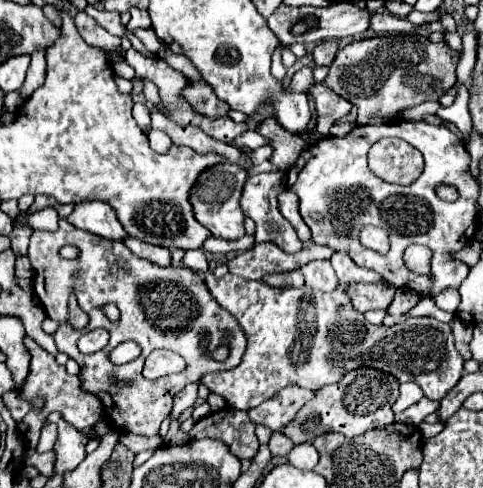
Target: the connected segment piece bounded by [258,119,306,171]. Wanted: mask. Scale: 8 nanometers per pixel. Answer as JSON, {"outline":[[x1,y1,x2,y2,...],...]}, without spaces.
{"outline":[[266,119,266,121,260,125,258,131,272,141,270,145,272,145,274,153,272,153,272,159,270,159,270,161,272,161,280,171,288,171,290,165,296,163,296,157,298,157,298,155,302,153,302,149,306,147,306,143,304,143,298,135,282,129,274,119]]}

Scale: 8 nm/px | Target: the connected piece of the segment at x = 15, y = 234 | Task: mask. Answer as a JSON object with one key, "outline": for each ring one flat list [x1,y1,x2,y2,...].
{"outline":[[14,225,14,231,10,233,10,239,12,239,12,251,16,255,24,255,26,253,28,241,30,241,30,233,32,233,30,227,18,227,18,225]]}

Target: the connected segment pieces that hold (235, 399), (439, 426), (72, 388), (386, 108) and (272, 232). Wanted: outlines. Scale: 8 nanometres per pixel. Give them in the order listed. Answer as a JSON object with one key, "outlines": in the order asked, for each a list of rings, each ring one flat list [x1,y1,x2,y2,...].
{"outlines":[[[334,253,332,265,336,267,338,287,330,293,314,291,308,287,278,289,278,287,266,285,264,281,248,281,248,279,242,279,236,275,224,275,222,279,216,279,210,271,206,271,208,291,218,301,220,307,230,311,238,319,238,323,248,339,248,345,246,345,242,363,238,367,234,367,230,371,220,371,220,373,208,373,202,377,202,383,212,393,222,395,230,407,248,411,248,409,260,405,262,401,270,399,274,393,284,389,288,383,296,383,300,387,316,391,324,385,340,381,340,377,344,377,344,373,348,373,352,369,372,367,372,369,380,369,384,373,392,373,400,383,414,381,416,385,420,385,420,389,424,391,424,395,428,399,440,401,458,383,458,379,462,377,462,365,464,365,462,355,456,353,456,347,454,347,452,327,436,321,434,317,406,317,402,323,396,323,392,327,384,327,384,325,376,327,376,325,362,321,360,311,356,311,352,307,352,301,348,301,348,295,344,293,346,283,352,283,352,281,378,283,382,277,372,269,356,265,344,253]],[[423,421,418,428,422,433,423,438,428,439,436,436,442,429,444,428,444,424,442,422,438,422,435,424,429,424]],[[24,337,24,345,26,349,30,351,32,355,32,361,30,361,30,375,24,383,24,387,20,389,20,395,26,399,26,401,32,401,34,397,44,397,46,399,46,405,42,411,30,411,26,417,24,417,24,423,30,427,28,433,26,433,26,443,28,447,36,449,38,445,38,439,40,439,40,429,44,425,44,417,48,417,52,411,58,411,62,413,62,417,72,423,76,429,84,429,84,427,92,427,96,425,102,417,104,417,104,405,102,401,96,397,96,395,90,395,90,393,84,393,82,385,80,385,80,379,70,375,66,371,66,367,58,365,54,355,48,355,44,353,44,349,40,349,40,345,36,345,36,341,32,341,30,337]],[[378,35,352,41,340,49,324,83,358,107,360,125,380,125,386,117,394,117,402,109,436,101,446,93,456,83,460,57,448,43,434,43,424,35]],[[280,171,252,175,252,177,248,177,248,181,246,181,246,187,244,187,240,205,242,205,244,215,250,217,250,219,256,223,256,233,254,233,256,243,272,241,272,243,276,243,280,249,284,249,286,253,296,253,296,251,300,251,304,245,302,245,302,241,298,239,294,227,280,215,280,211,278,211,278,201,276,201,276,195,278,195,280,191,284,191,284,189,286,189,286,179,284,179,284,173,280,173]]]}

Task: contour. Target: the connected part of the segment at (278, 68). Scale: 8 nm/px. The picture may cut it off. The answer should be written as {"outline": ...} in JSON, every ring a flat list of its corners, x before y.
{"outline":[[280,44,274,50,274,55,272,55,272,75,274,75,276,79,284,79,284,77,286,77,286,69,284,69,284,65,282,65,282,50,283,46]]}

